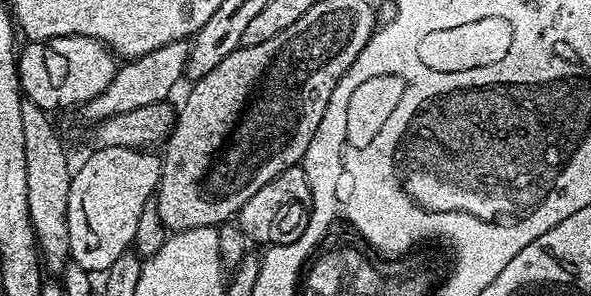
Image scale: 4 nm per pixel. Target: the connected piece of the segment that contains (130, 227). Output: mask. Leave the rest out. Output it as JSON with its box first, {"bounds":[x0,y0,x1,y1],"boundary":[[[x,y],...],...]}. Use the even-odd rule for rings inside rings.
{"bounds":[69,148,161,274],"boundary":[[[96,148],[90,154],[92,156],[79,169],[74,169],[69,186],[70,261],[90,274],[106,274],[109,266],[113,266],[113,262],[117,262],[117,258],[134,245],[141,210],[152,203],[159,186],[161,160],[154,151],[138,148]]]}

